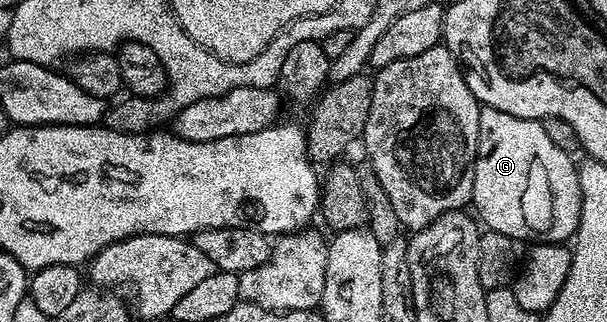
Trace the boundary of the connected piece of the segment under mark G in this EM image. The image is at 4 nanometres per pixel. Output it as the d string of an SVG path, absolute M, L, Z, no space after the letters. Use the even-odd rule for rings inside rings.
M482 107L479 114L479 142L477 143L477 157L473 163L475 178L473 179L472 207L477 207L476 215L480 223L486 229L499 231L502 234L510 235L511 238L520 242L540 242L542 244L559 244L569 242L577 235L577 227L581 221L581 191L579 190L579 178L577 177L578 165L549 137L546 125L540 120L528 120L527 118L515 118L511 114L503 114L503 110Z

